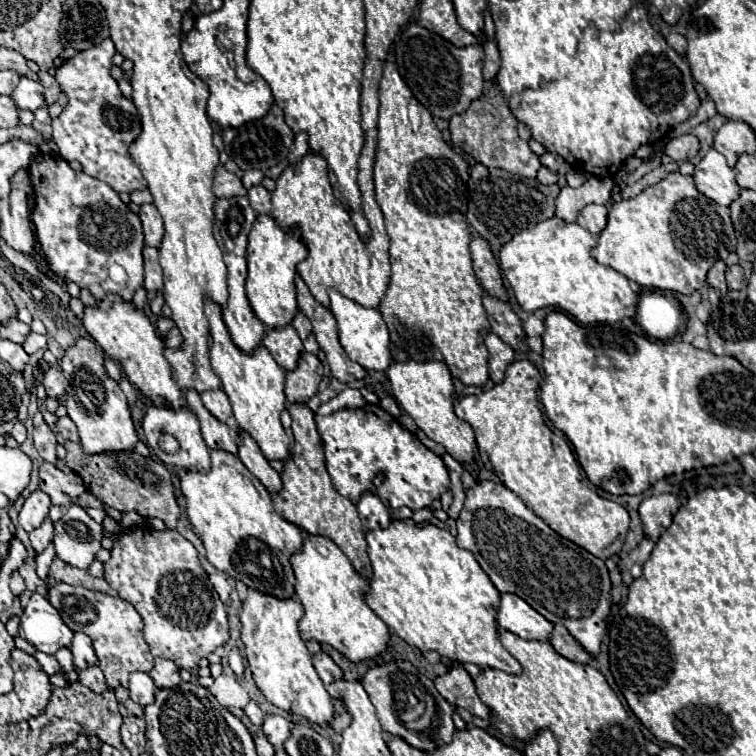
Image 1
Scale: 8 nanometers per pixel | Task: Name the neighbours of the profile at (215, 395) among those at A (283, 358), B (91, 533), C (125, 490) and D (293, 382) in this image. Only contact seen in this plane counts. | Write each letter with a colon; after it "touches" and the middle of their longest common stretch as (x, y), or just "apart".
A: apart
B: apart
C: apart
D: apart

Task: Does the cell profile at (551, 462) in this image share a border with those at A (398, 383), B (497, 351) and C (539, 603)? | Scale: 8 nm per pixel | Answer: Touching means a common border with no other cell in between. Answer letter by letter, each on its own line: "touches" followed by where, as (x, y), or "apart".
A: touches (472, 429)
B: touches (505, 371)
C: touches (543, 519)

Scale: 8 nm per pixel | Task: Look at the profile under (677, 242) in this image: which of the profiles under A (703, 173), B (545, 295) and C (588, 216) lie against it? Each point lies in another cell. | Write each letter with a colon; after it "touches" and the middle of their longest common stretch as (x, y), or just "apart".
A: touches (706, 195)
B: touches (606, 265)
C: touches (606, 221)

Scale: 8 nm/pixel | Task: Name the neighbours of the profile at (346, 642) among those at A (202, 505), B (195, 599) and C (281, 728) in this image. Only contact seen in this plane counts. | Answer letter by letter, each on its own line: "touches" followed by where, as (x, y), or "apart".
A: touches (291, 565)
B: apart
C: apart

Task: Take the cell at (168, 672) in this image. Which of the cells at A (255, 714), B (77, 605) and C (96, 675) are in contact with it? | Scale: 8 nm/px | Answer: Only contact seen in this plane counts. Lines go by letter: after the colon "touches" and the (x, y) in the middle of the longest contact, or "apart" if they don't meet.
A: apart
B: touches (153, 664)
C: apart

